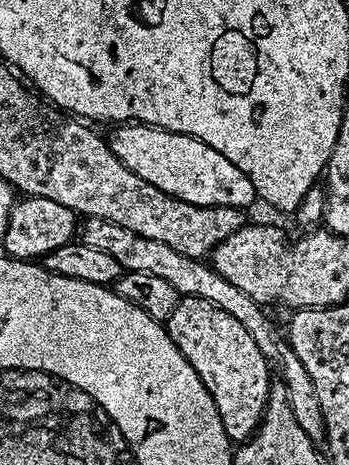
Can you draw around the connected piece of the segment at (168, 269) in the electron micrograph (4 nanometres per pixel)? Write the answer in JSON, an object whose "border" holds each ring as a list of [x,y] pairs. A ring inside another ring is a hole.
{"border":[[[87,217],[83,221],[78,232],[79,239],[86,246],[94,246],[94,250],[102,250],[115,258],[126,272],[137,272],[138,274],[154,274],[165,282],[170,282],[174,290],[181,296],[197,296],[230,314],[230,318],[238,318],[242,327],[250,330],[250,338],[258,345],[258,350],[273,365],[280,367],[279,379],[286,390],[286,398],[290,402],[290,410],[294,410],[294,418],[298,418],[298,426],[306,430],[306,434],[313,438],[323,437],[324,419],[322,410],[318,406],[318,396],[314,394],[314,384],[310,382],[310,374],[306,374],[306,368],[302,362],[292,353],[288,347],[288,341],[276,330],[275,324],[268,317],[269,309],[265,305],[254,302],[246,290],[238,290],[238,286],[226,282],[222,274],[213,270],[211,263],[203,259],[195,260],[186,254],[178,254],[178,250],[170,250],[162,242],[150,242],[150,238],[142,238],[142,234],[134,234],[134,230],[126,230],[126,226],[118,226],[114,222],[106,222],[102,218]]]}

